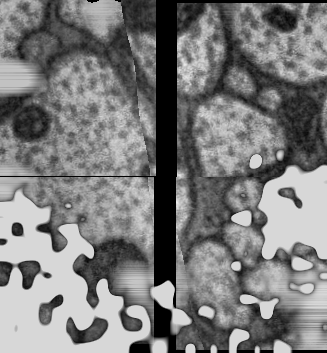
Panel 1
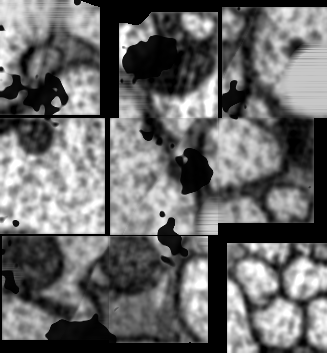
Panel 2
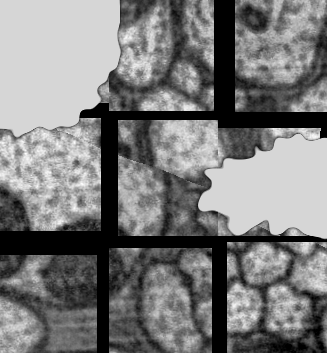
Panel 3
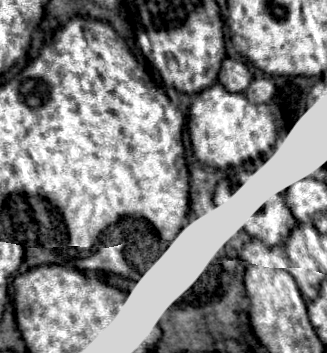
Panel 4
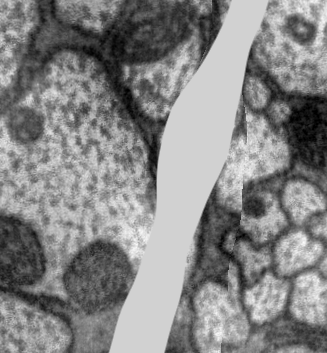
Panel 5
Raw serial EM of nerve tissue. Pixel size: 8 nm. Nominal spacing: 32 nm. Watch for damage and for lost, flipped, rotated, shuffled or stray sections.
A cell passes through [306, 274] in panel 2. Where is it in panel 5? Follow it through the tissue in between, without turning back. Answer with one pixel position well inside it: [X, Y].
[294, 251]

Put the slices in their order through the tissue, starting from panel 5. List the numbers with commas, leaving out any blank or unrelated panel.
5, 4, 3, 2, 1

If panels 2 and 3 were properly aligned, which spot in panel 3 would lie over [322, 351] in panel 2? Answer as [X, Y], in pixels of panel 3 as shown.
[280, 338]

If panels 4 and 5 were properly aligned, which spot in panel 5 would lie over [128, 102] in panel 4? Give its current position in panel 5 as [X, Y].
[107, 132]

